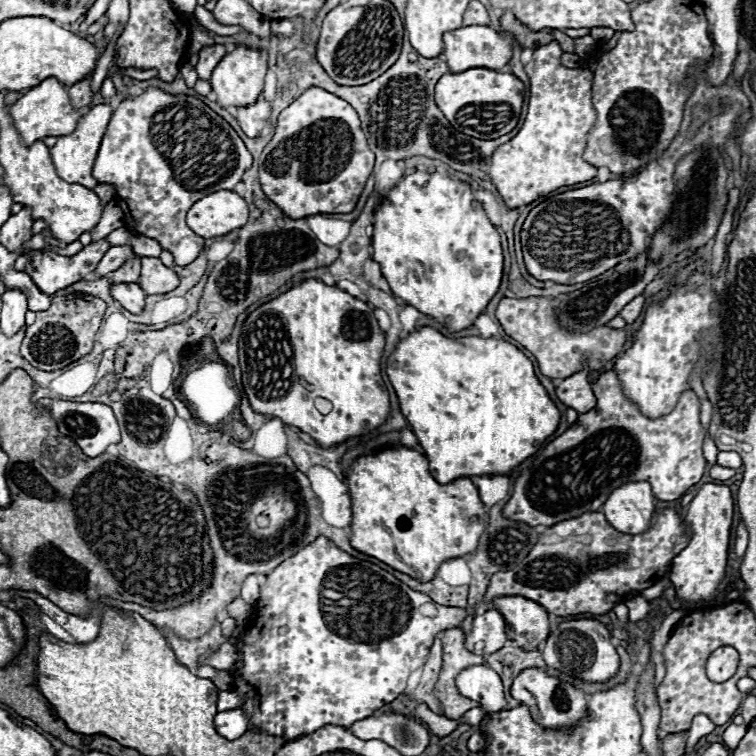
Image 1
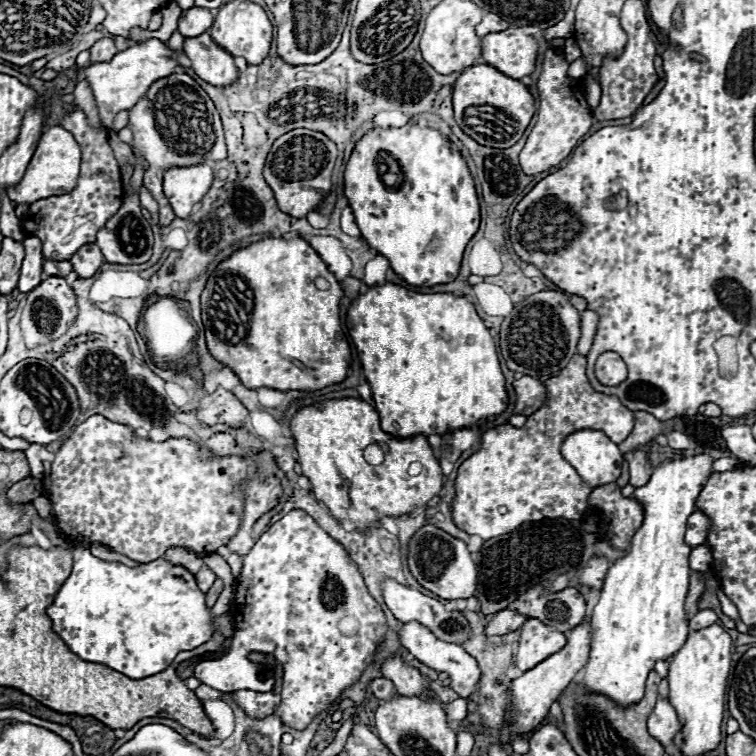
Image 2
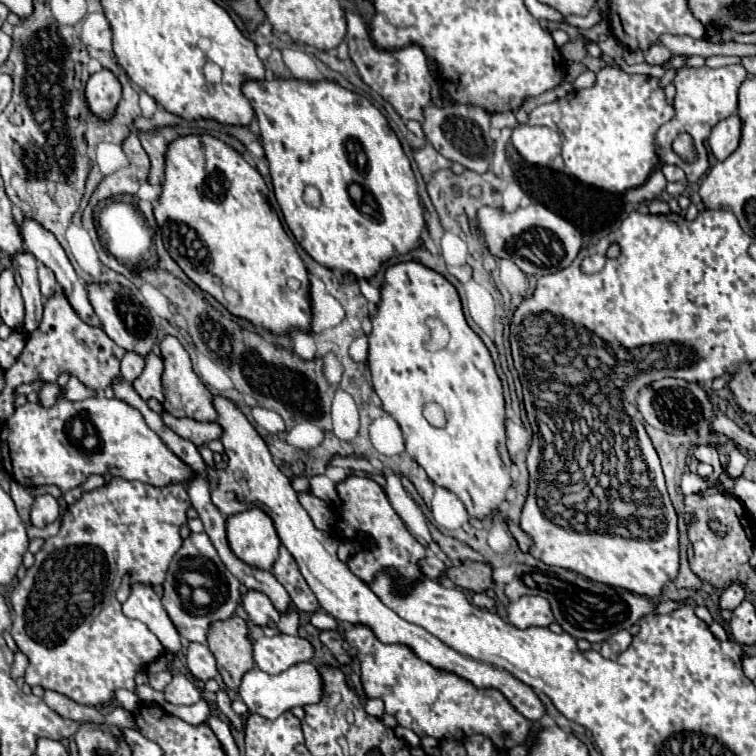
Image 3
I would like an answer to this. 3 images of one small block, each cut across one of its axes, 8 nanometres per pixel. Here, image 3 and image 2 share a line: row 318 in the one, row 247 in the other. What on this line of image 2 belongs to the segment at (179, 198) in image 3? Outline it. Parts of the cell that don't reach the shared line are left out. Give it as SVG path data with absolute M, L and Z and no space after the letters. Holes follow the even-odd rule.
M268 238L250 244L234 252L228 260L220 262L202 292L202 320L206 328L208 350L250 390L272 388L282 392L310 392L340 384L348 376L348 366L352 360L352 350L344 338L340 324L342 296L344 290L340 282L306 240L294 238L292 242L288 242L284 238ZM318 276L324 276L330 282L330 290L322 292L314 286L314 280Z

